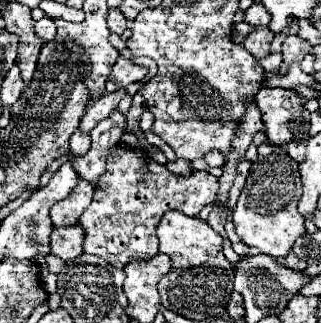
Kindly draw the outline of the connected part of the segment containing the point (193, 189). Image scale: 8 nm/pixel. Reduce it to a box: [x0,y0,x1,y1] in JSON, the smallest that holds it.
[80,145,218,269]

